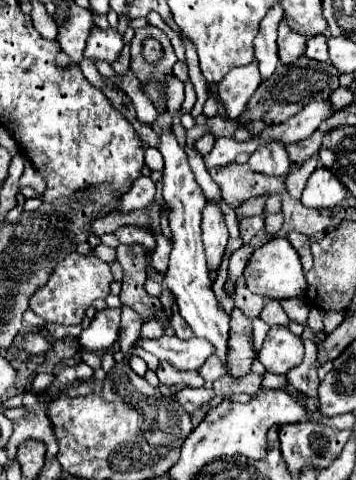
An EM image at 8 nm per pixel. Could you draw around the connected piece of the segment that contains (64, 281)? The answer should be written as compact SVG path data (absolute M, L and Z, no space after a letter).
M70 253L68 259L60 261L60 265L56 265L48 283L32 295L30 309L36 315L44 317L48 323L78 325L80 319L84 319L86 309L98 297L110 295L110 283L112 283L112 273L110 273L110 267L104 261L100 261L96 255L84 257L80 253Z

